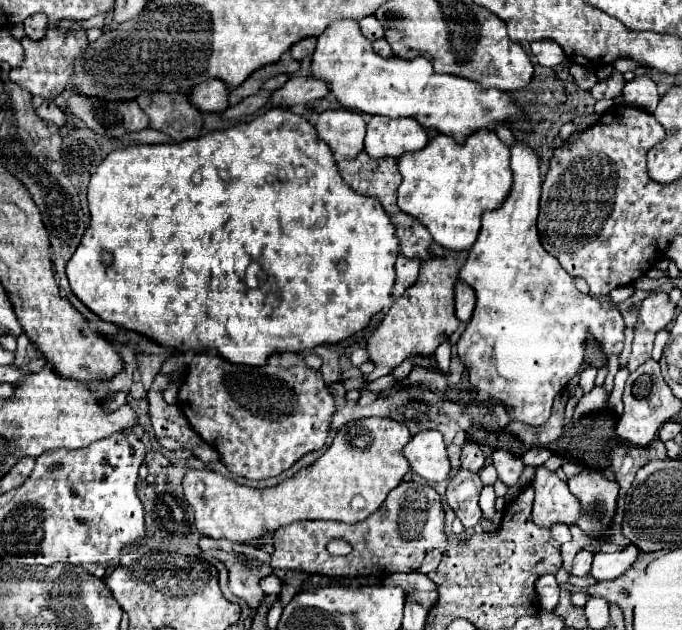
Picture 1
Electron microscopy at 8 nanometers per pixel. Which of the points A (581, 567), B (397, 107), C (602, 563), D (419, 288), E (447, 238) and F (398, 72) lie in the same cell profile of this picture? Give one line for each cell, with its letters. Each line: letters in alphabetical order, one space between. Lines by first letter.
A
B F
C
D
E

